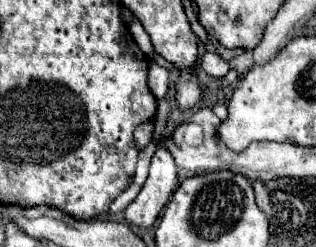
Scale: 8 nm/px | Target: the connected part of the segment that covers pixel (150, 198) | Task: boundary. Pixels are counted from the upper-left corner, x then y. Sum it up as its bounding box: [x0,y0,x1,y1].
[126,144,178,228]

